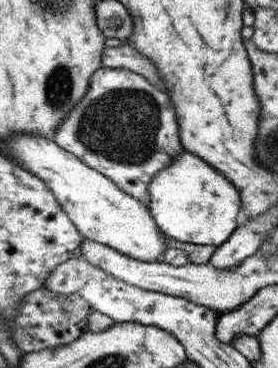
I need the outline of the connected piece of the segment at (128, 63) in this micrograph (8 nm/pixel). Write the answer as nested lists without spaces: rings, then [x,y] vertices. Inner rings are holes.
[[[124,44],[117,47],[104,47],[102,51],[102,59],[100,59],[101,67],[122,68],[133,71],[142,75],[150,85],[154,85],[156,89],[164,92],[164,82],[160,80],[156,66],[142,56],[134,46]]]

